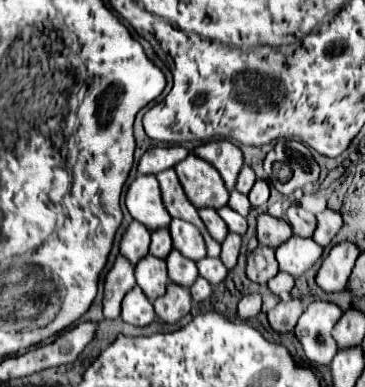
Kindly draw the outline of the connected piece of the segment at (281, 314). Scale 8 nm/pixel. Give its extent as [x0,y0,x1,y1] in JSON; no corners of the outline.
[267,300,303,332]

